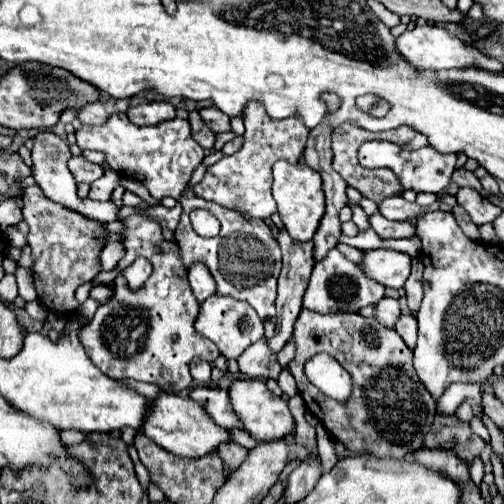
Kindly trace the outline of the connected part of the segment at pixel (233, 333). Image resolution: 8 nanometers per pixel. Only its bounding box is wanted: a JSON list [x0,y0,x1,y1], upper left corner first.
[194,295,264,359]

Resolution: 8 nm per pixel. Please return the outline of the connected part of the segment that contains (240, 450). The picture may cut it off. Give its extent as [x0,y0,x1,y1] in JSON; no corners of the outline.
[218,441,248,471]

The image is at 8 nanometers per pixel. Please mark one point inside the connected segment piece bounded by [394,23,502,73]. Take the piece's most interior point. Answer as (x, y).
(426, 46)

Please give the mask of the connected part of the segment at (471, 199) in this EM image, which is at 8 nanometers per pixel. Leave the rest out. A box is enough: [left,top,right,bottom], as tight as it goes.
[456,187,502,225]

